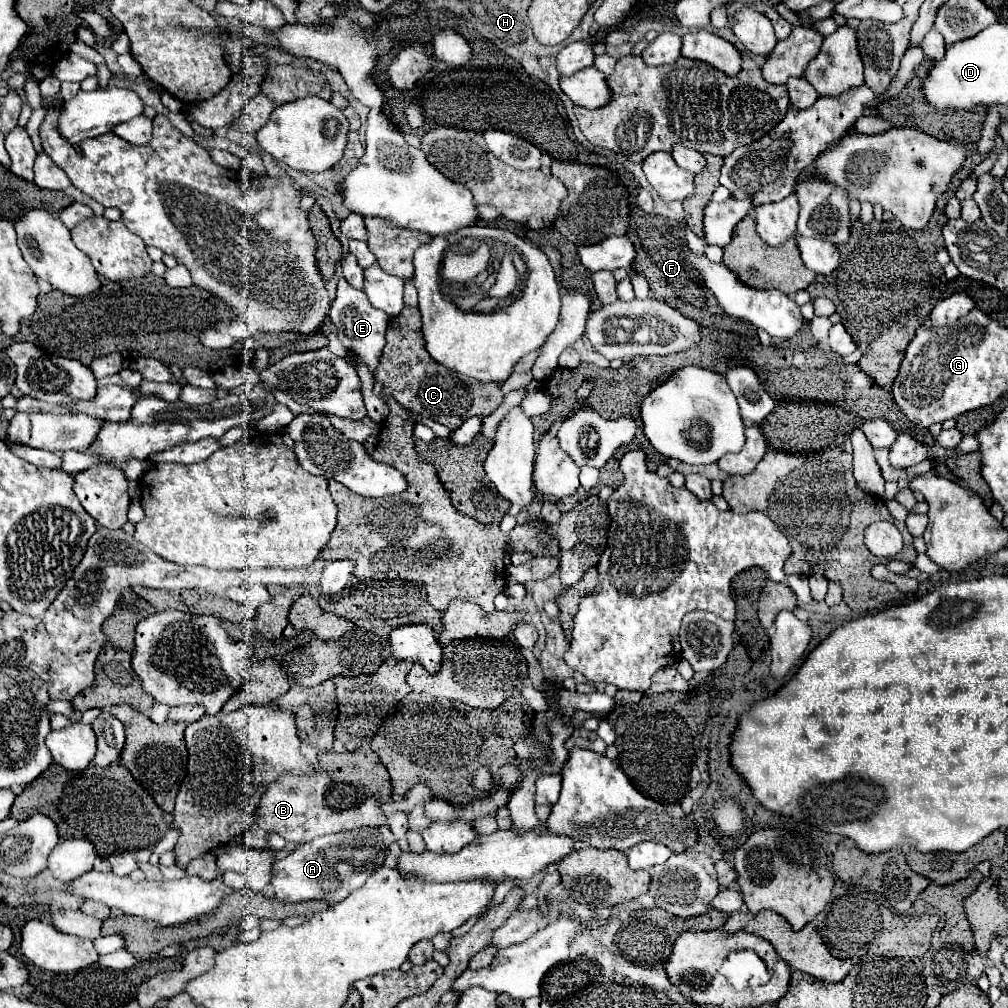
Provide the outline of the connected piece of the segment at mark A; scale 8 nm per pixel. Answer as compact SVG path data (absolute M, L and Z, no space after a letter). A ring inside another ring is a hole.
M388 825L358 827L352 831L312 839L310 843L298 845L288 857L272 863L272 893L276 899L292 903L308 899L326 899L328 903L338 903L384 865L392 843L396 843L396 837Z

